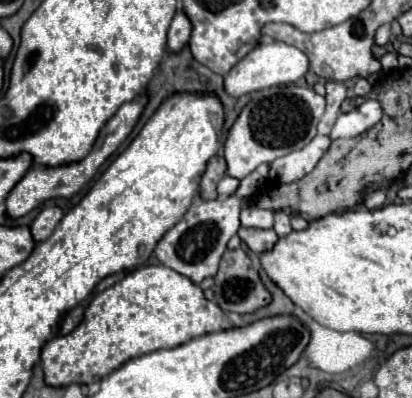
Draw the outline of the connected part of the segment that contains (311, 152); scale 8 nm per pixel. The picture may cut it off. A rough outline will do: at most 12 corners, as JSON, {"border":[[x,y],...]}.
{"border":[[318,134],[302,150],[276,158],[270,178],[296,182],[314,170],[326,152]]}

